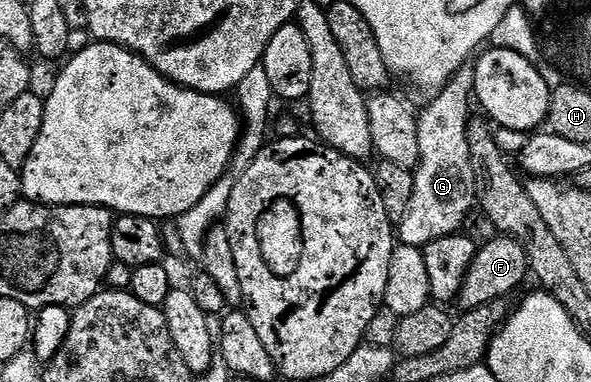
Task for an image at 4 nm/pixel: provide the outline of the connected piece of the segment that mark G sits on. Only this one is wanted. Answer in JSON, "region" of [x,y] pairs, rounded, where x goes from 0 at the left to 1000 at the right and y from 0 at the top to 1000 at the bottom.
{"region":[[[787,168],[761,202],[751,230],[734,254],[729,277],[717,293],[712,291],[706,314],[706,351],[709,353],[709,411],[707,432],[701,445],[702,503],[697,510],[695,542],[682,568],[672,594],[673,628],[689,644],[716,652],[736,626],[761,620],[768,610],[778,607],[783,584],[795,563],[799,547],[807,537],[807,471],[804,448],[797,429],[795,387],[788,364],[788,332],[797,314],[795,280],[800,280],[802,223],[804,223],[804,170]]]}

